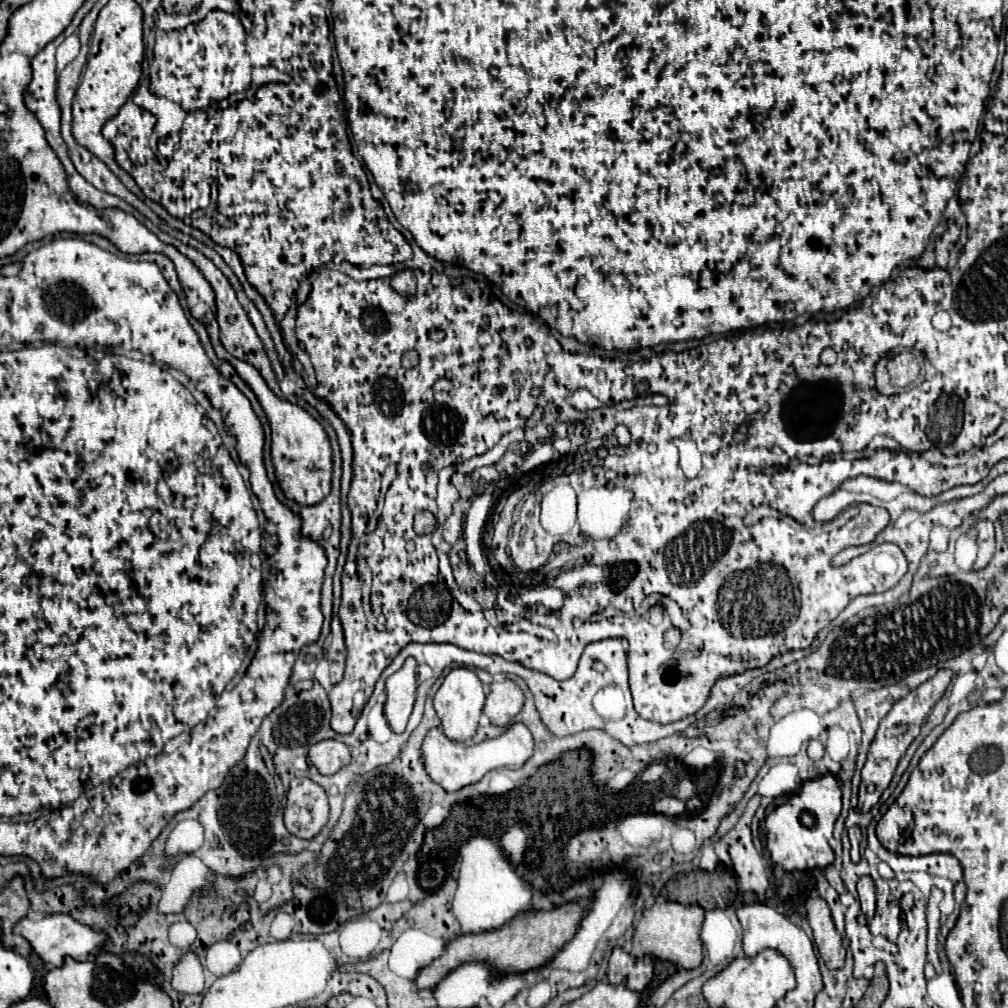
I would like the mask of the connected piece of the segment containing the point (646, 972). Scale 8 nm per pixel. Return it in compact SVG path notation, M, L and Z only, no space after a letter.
M614 947L608 963L608 979L612 985L626 983L629 989L640 993L648 987L653 975L653 959L650 956L634 959L622 947Z

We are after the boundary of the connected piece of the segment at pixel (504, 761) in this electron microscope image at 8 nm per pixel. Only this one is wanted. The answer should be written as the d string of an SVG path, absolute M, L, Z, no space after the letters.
M514 723L510 725L500 737L486 739L476 745L466 745L460 741L452 741L444 735L442 729L432 729L428 737L424 739L422 753L424 753L424 767L430 775L430 779L438 785L442 785L446 791L458 791L466 785L478 783L488 771L498 769L498 767L510 767L518 769L526 763L526 759L532 755L534 743L528 727L524 723Z

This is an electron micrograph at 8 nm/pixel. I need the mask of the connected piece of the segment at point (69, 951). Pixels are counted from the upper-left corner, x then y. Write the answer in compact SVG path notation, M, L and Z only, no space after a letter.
M48 915L48 917L36 919L36 921L24 917L14 925L14 933L22 935L32 945L34 953L44 963L50 963L54 967L60 967L64 963L64 957L72 957L76 961L88 961L90 951L96 949L98 945L102 945L106 939L104 933L98 933L86 925L80 925L78 921L74 921L68 915Z

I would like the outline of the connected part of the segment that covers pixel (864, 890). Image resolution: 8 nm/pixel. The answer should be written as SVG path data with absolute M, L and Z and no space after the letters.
M862 877L858 881L858 899L862 903L862 911L868 917L872 917L876 909L876 891L874 891L874 883L870 877Z

